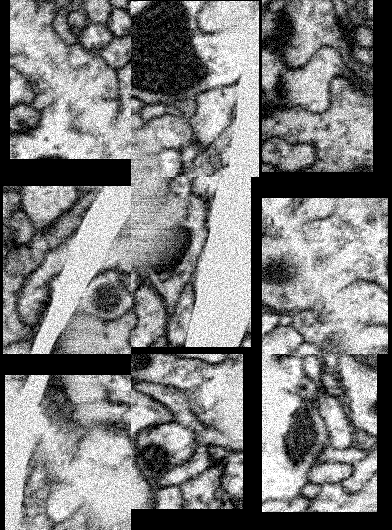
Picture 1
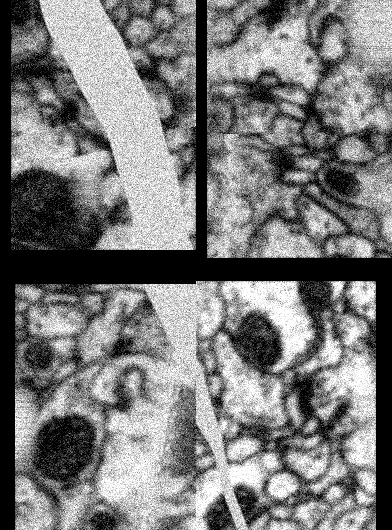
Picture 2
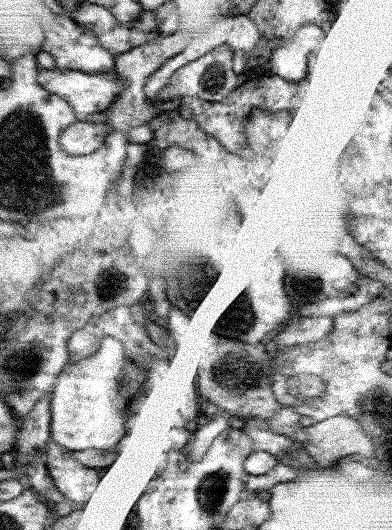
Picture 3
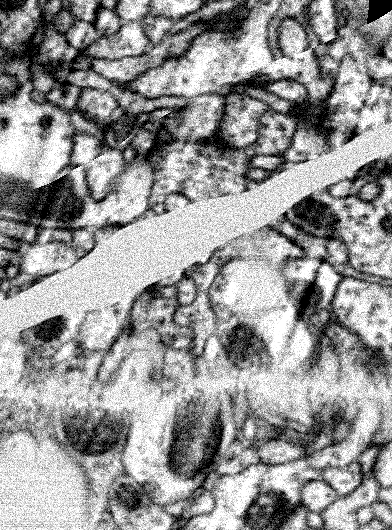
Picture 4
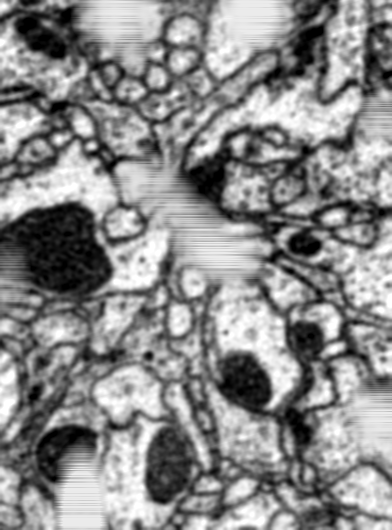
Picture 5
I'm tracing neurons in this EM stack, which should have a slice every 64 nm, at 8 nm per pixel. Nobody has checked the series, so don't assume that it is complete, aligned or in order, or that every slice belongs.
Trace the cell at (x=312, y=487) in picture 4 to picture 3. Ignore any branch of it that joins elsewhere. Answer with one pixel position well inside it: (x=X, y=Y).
(x=260, y=463)

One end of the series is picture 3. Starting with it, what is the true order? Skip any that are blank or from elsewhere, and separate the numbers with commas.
3, 1, 5, 2, 4

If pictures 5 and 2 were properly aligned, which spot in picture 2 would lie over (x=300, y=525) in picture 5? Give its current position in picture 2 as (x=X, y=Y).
(x=299, y=486)

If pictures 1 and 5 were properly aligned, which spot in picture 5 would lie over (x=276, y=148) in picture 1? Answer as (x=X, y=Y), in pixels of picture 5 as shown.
(x=298, y=186)

